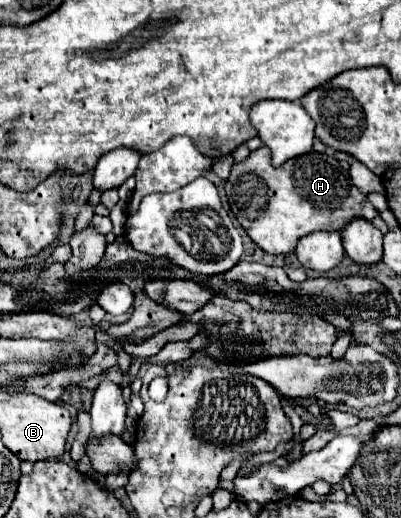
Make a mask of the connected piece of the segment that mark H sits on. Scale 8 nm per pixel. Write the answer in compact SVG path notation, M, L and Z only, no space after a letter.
M262 146L244 162L234 164L226 180L226 194L240 226L268 254L292 252L298 238L310 232L340 232L354 218L372 220L378 216L366 194L352 184L348 170L334 156L314 150L274 168L270 148Z

